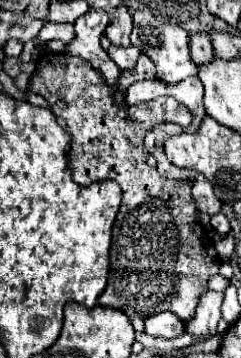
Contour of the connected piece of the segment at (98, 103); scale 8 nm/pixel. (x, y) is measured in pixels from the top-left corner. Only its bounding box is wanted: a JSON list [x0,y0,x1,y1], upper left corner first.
[29,53,221,321]

